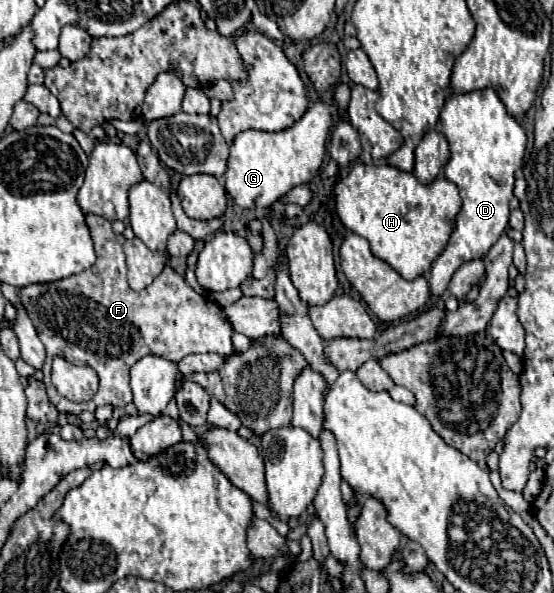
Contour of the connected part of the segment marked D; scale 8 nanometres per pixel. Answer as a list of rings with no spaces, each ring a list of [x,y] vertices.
[[[491,87],[469,93],[451,93],[439,117],[439,131],[447,137],[451,149],[451,159],[443,167],[443,173],[459,187],[463,207],[445,251],[431,265],[429,285],[433,295],[443,295],[459,265],[463,261],[485,257],[493,243],[505,233],[515,171],[521,167],[527,147],[523,125],[507,113],[497,91]]]

